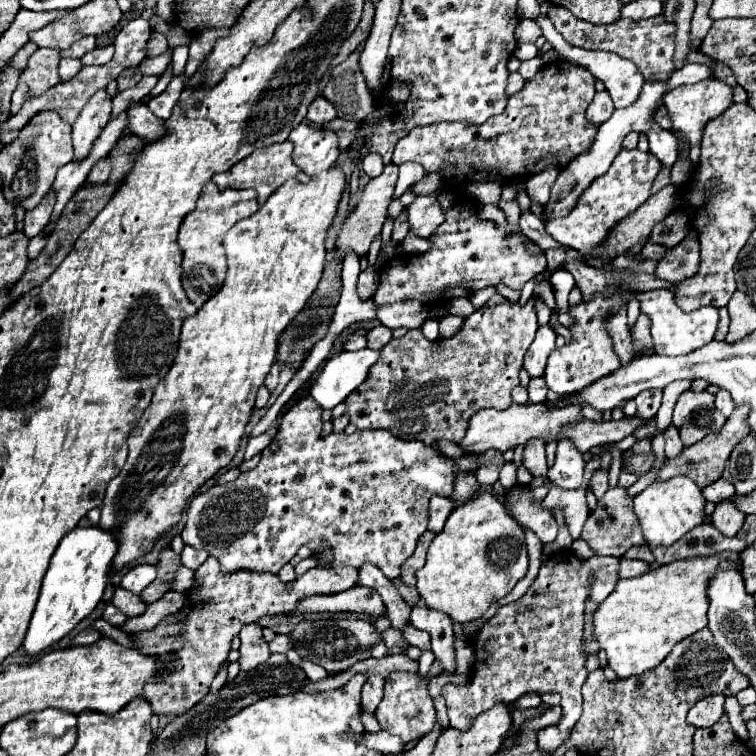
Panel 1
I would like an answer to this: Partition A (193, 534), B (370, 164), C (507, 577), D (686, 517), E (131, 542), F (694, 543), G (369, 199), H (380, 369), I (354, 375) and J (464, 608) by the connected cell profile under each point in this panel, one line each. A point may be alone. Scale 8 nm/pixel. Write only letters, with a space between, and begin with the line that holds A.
A
B
C J
D
E
F
G
H
I

